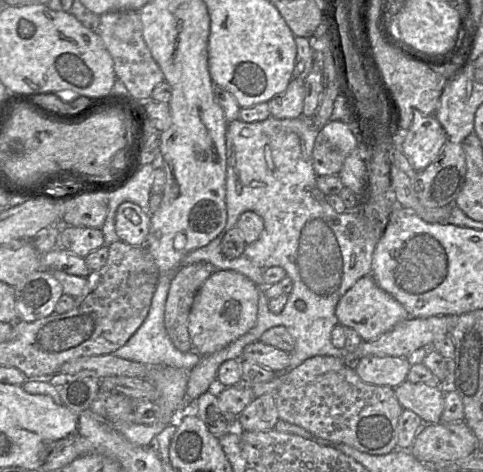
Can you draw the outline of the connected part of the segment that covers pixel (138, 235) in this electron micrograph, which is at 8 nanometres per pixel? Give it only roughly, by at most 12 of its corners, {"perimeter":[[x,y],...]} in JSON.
{"perimeter":[[132,202],[116,211],[115,232],[132,246],[142,246],[150,214]]}

